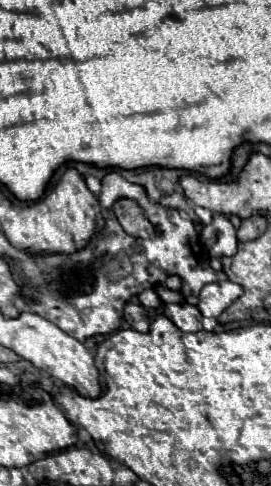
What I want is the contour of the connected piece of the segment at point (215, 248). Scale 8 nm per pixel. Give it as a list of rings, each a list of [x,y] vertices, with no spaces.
[[[215,214],[213,222],[201,230],[201,244],[209,256],[233,256],[237,252],[237,236],[229,218]]]

